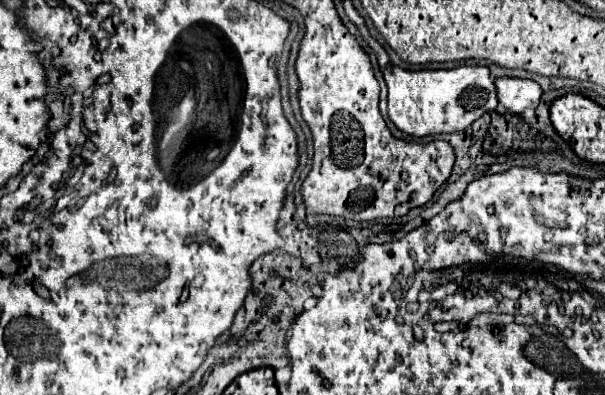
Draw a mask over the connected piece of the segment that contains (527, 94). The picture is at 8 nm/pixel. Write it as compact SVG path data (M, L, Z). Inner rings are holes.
M498 78L496 80L498 102L510 114L522 114L528 108L536 108L542 96L542 88L532 80L520 78Z

